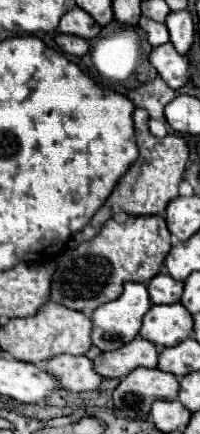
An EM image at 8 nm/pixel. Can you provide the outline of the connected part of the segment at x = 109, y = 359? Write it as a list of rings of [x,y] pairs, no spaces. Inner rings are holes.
[[[139,336],[131,340],[131,344],[125,344],[125,348],[119,348],[117,352],[103,352],[93,360],[93,370],[101,378],[123,378],[131,370],[145,366],[145,368],[157,368],[157,348],[149,344],[149,340],[141,340]]]

